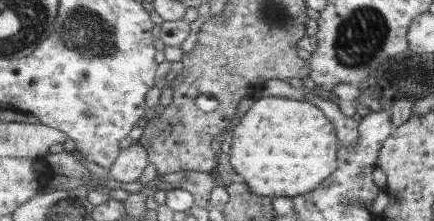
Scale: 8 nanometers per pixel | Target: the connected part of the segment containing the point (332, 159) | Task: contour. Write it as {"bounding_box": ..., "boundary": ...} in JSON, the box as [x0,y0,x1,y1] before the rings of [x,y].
{"bounding_box":[232,97,343,199],"boundary":[[[262,97],[245,114],[234,135],[232,146],[234,170],[245,178],[251,186],[251,191],[257,195],[294,199],[319,189],[341,167],[343,146],[338,129],[326,112],[310,101],[298,101],[288,97]]]}

